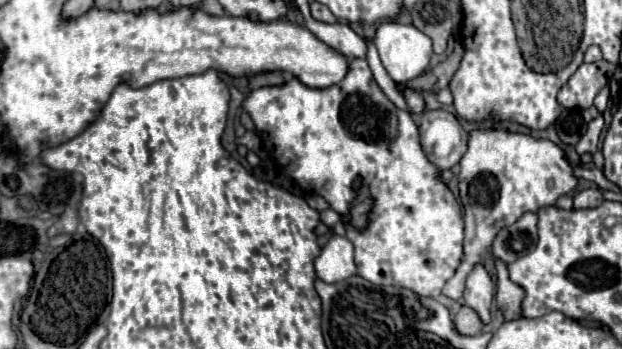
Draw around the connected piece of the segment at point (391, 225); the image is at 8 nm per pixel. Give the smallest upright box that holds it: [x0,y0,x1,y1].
[244,59,464,303]

